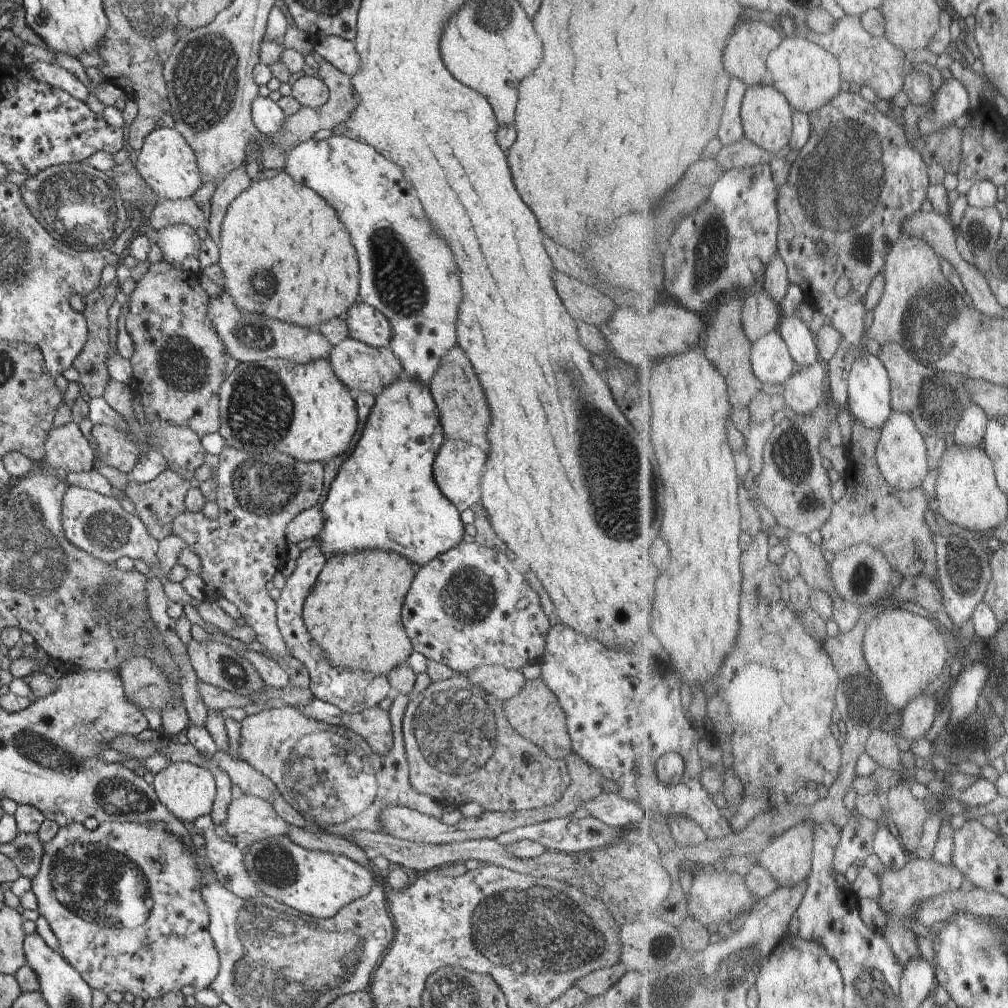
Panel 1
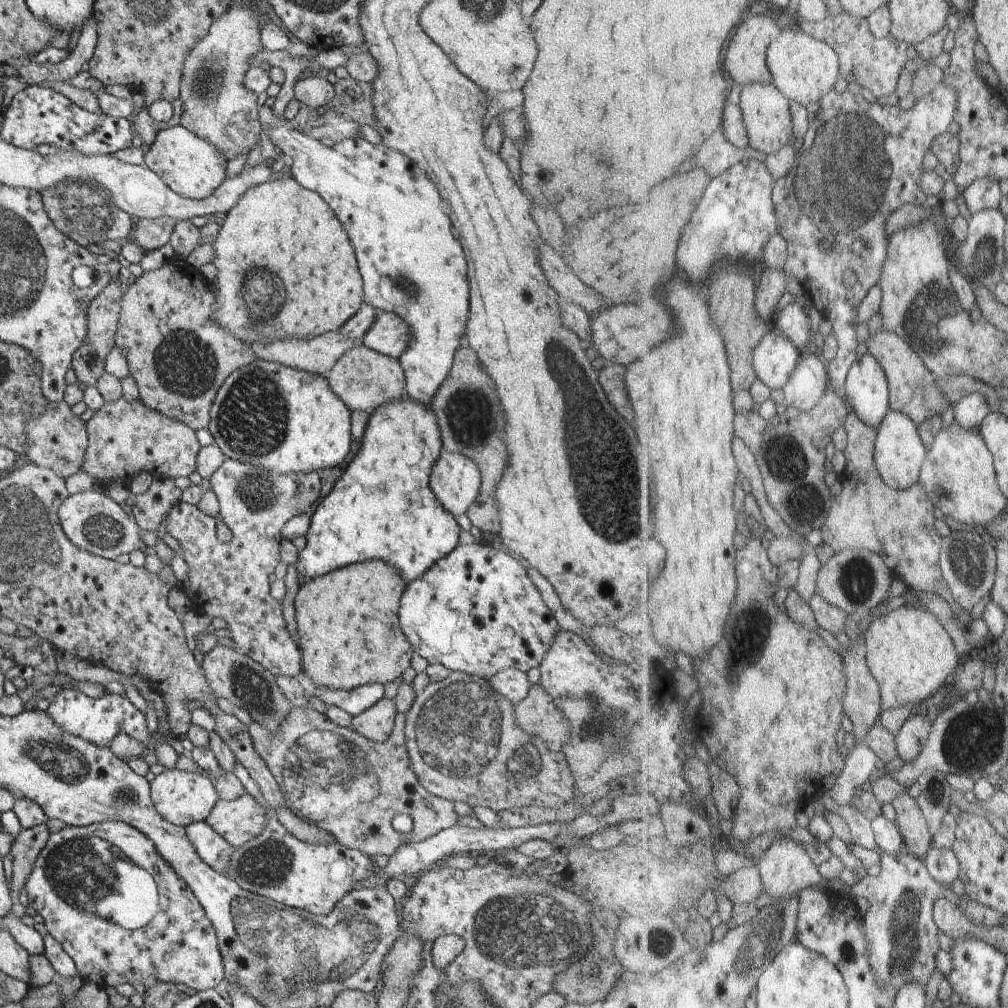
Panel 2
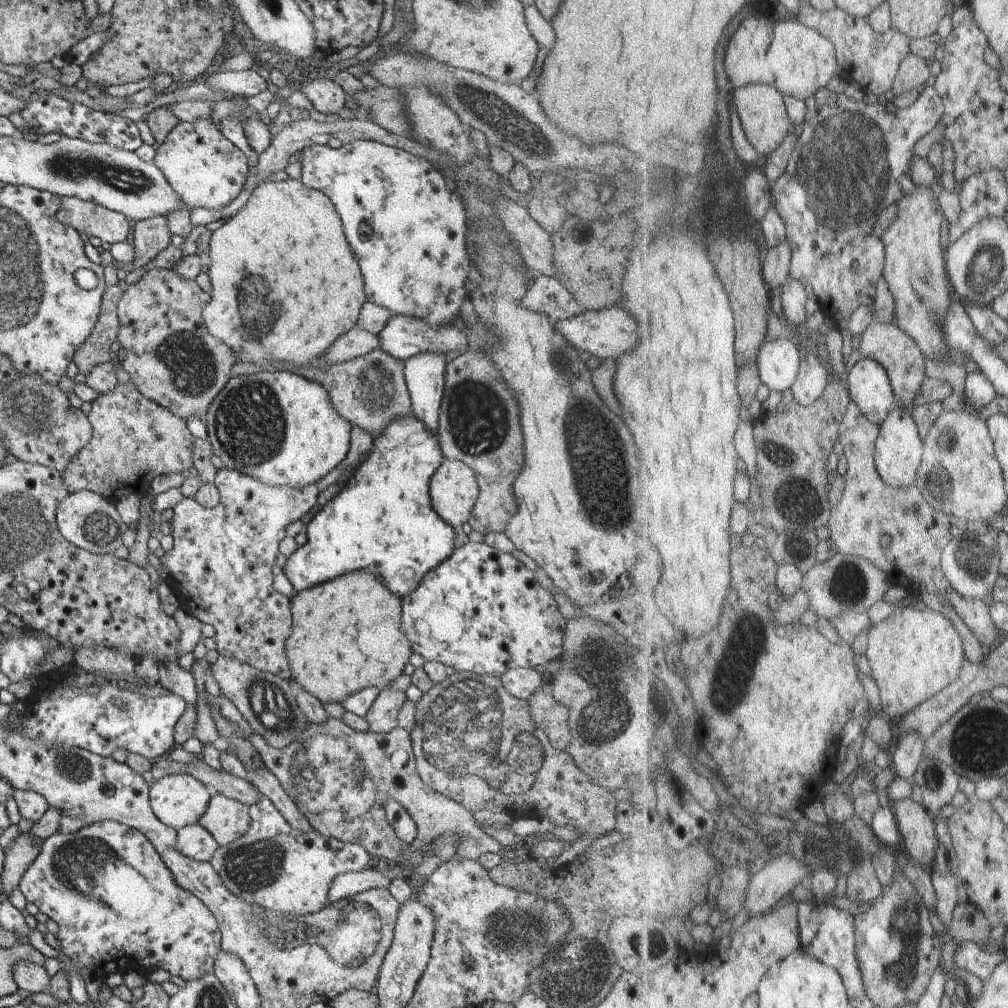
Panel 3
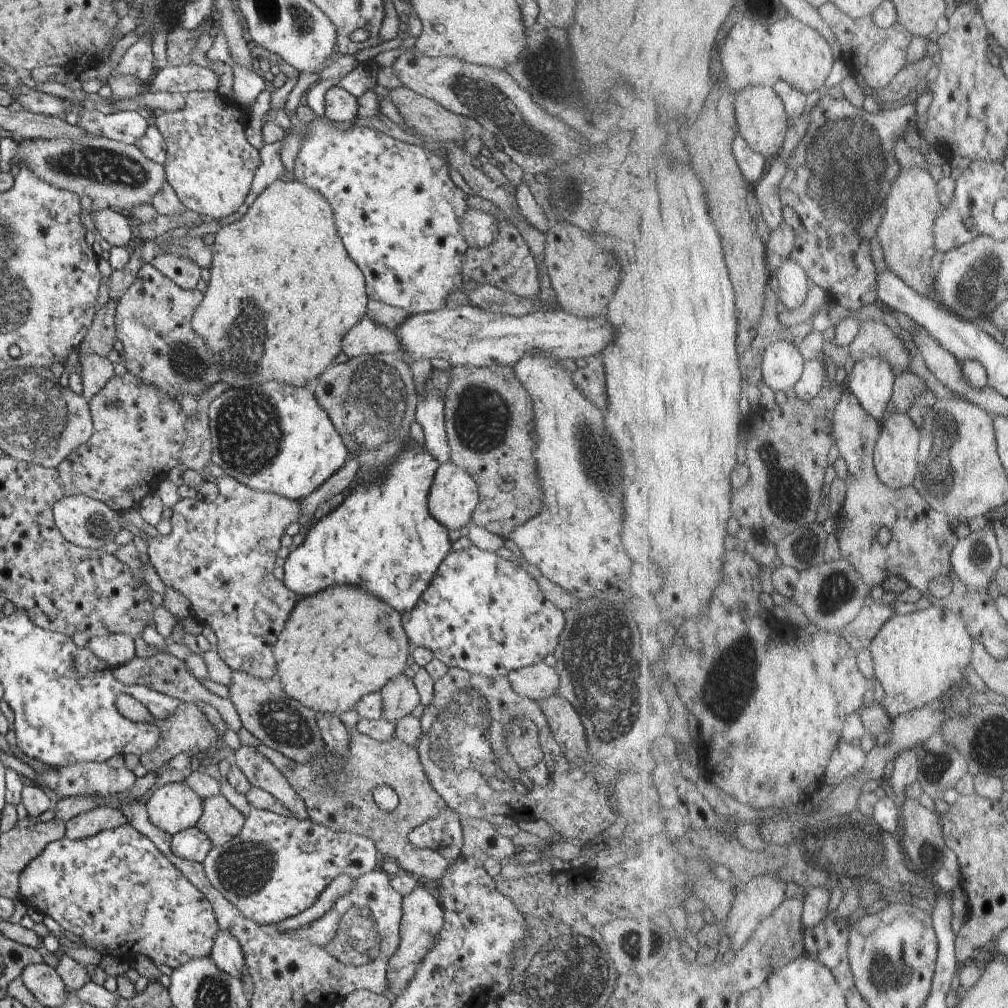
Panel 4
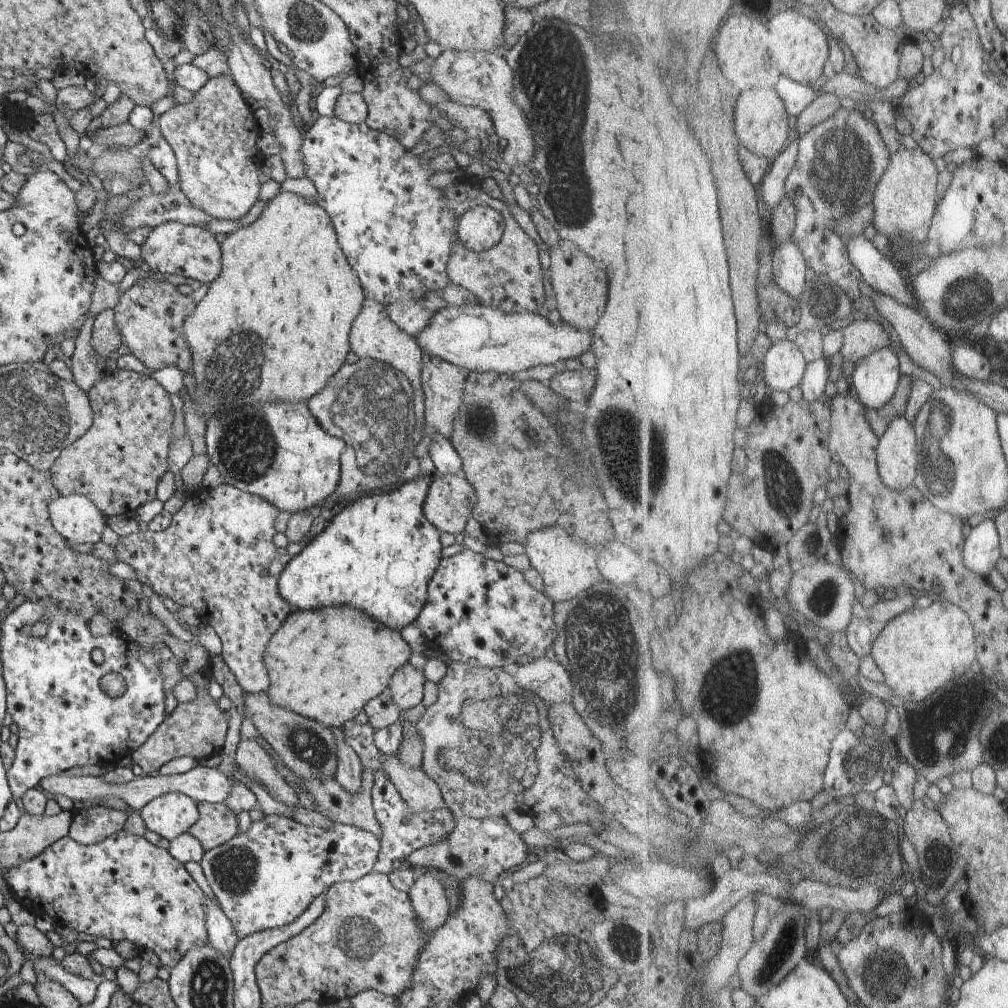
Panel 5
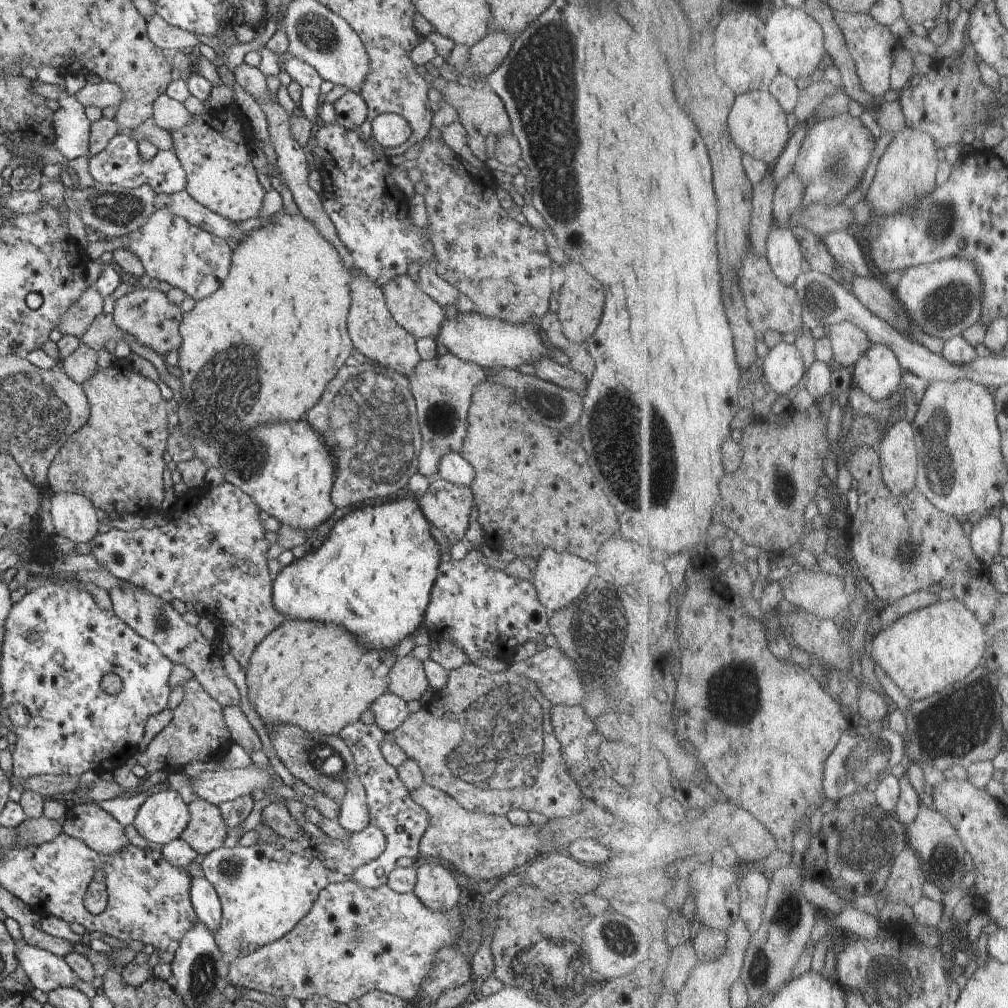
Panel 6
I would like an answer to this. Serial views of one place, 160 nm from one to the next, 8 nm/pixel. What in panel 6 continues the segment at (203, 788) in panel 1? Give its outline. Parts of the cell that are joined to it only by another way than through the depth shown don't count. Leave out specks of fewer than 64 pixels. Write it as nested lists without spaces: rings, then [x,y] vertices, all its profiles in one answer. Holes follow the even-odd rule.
[[[170,788],[150,795],[140,805],[133,825],[148,842],[164,846],[181,836],[189,820],[188,804]]]

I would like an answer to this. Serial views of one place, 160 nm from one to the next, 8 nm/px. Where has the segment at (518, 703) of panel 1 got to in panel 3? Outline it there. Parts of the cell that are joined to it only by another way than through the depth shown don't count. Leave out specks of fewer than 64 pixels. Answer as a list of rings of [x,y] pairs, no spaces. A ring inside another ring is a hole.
[[[548,688],[538,689],[532,693],[527,704],[532,720],[539,729],[548,735],[552,746],[566,751],[572,740],[568,727],[568,707],[560,705],[552,697]]]

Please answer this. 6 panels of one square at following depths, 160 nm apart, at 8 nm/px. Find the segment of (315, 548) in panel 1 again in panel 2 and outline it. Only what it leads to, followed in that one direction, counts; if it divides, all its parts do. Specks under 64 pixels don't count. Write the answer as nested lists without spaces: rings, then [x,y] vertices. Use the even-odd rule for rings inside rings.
[[[368,683],[353,689],[335,689],[318,685],[316,695],[328,707],[337,706],[354,718],[384,698],[384,685]]]

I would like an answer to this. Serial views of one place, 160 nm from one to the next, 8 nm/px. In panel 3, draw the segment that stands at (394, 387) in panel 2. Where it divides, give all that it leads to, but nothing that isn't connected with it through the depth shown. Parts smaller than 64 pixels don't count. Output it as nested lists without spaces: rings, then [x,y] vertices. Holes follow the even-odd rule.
[[[378,348],[364,356],[328,367],[322,386],[340,416],[352,426],[366,429],[372,438],[376,438],[392,419],[412,412],[404,367],[405,361]]]

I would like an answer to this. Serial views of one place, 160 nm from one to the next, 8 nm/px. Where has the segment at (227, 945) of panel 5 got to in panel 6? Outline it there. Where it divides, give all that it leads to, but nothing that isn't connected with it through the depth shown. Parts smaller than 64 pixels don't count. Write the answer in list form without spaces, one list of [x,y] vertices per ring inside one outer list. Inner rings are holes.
[[[193,877],[190,896],[197,917],[214,936],[221,925],[222,918],[221,900],[216,889],[206,878]]]

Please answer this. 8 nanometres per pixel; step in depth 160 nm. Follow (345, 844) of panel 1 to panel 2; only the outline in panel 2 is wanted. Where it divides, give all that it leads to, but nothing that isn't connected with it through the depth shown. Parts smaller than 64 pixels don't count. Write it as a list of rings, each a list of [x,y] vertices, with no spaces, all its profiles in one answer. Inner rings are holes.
[[[286,806],[276,809],[275,813],[280,824],[282,824],[290,834],[293,834],[302,842],[322,846],[337,842],[334,835],[320,828],[317,823],[311,823],[310,821],[305,821],[303,818],[296,816]]]

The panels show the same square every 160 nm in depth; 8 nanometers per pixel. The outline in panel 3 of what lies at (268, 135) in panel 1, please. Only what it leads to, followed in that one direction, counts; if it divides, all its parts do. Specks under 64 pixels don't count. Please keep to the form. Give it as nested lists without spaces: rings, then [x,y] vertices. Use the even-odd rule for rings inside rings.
[[[355,140],[351,143],[343,143],[340,148],[330,148],[326,145],[310,145],[303,148],[303,161],[301,169],[301,181],[304,186],[323,192],[334,204],[341,216],[345,237],[353,250],[353,255],[358,261],[365,282],[367,300],[378,306],[386,307],[394,315],[416,317],[428,323],[432,328],[438,329],[441,325],[450,322],[462,322],[460,306],[464,298],[469,296],[466,289],[466,279],[474,276],[473,264],[469,260],[469,251],[466,242],[468,230],[465,206],[459,196],[448,188],[447,180],[434,164],[424,157],[409,153],[404,149],[383,145],[376,141]],[[425,352],[405,360],[405,381],[411,410],[432,432],[437,432],[439,408],[445,393],[446,354]]]

